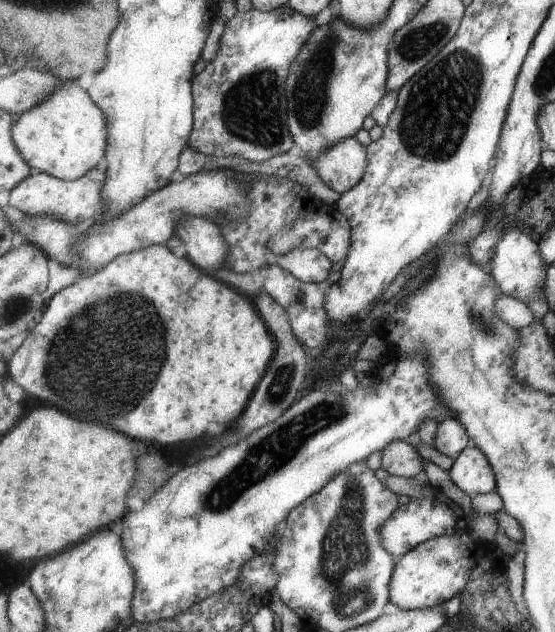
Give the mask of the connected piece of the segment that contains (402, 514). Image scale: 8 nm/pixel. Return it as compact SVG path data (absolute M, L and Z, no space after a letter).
M440 490L436 497L410 499L408 503L399 505L393 516L383 525L382 542L397 560L429 539L467 532L469 523L469 519L463 515L461 506L455 504Z

